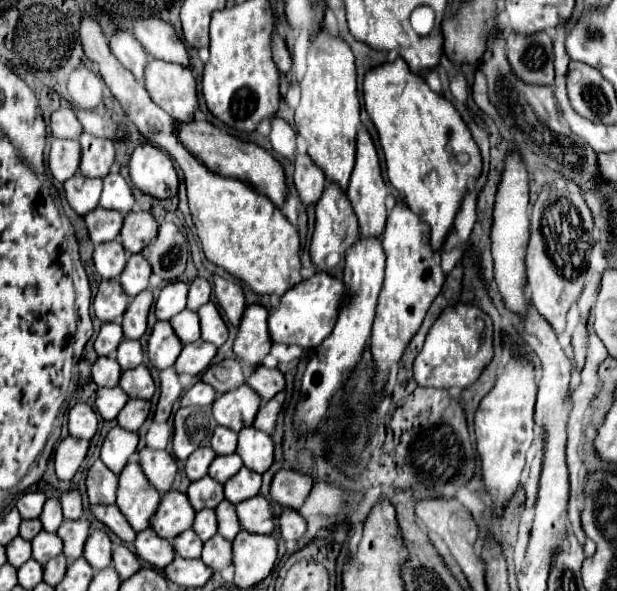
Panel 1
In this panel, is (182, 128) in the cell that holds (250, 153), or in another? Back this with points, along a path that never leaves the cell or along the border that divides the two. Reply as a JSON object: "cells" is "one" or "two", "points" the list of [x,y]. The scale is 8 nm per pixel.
{"cells":"one","points":[[249,150],[233,148]]}

